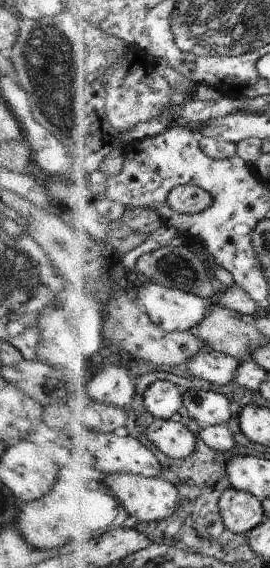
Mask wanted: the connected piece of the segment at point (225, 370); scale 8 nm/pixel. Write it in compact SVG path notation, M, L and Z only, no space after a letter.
M206 347L199 354L195 354L195 358L191 356L186 366L193 376L212 384L224 385L236 381L241 364L233 355Z

